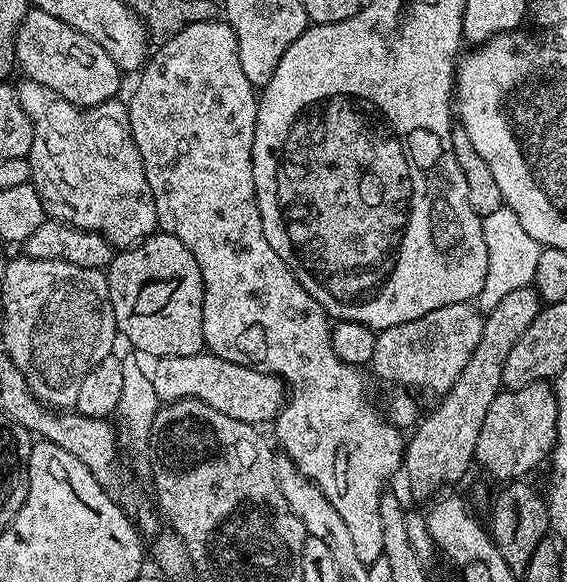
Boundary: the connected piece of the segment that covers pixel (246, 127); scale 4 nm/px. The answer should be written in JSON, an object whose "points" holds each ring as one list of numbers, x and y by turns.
{"points":[[224,19,191,23,191,27,183,27,183,31,179,31,179,35,160,42,152,50,149,60,146,61,145,67,136,81,137,86,134,87,133,94,127,97,131,135,135,147,139,147,139,155,143,159,143,171,147,175,147,183,151,187,151,195,155,199,155,211,160,232,178,237,183,243,183,247,187,247,187,251,191,251,191,255,195,255,195,263,199,263,199,271,203,275,205,284,203,291,205,349,214,353,219,359,227,359,231,363,239,363,243,367,251,367,264,373,273,373,282,378,286,386,291,387,285,404,281,406,281,410,277,412,275,418,277,441,281,444,280,452,284,456,290,457,297,470,303,476,312,479,319,487,319,491,323,491,323,495,327,495,331,507,335,507,335,511,339,511,339,516,343,518,343,523,347,523,352,544,355,546,355,556,369,566,371,563,375,563,375,559,385,555,383,551,383,519,379,519,379,503,381,494,386,488,385,477,391,476,396,469,398,472,402,468,407,441,404,436,401,438,402,430,398,426,382,414,382,418,377,414,377,409,373,406,373,393,369,390,368,379,365,378,366,370,344,362,335,353,335,347,332,346,329,314,319,303,315,303,315,299,311,299,311,295,307,295,307,291,299,283,299,279,295,279,295,275,289,270,287,263,283,263,283,259,279,259,279,255,275,255,275,247,271,247,271,243,267,243,267,235,263,235,263,223,259,215,255,179,253,178,253,140,255,139,259,93,249,82,247,75,243,75,243,66,239,63,239,43,235,31]]}

